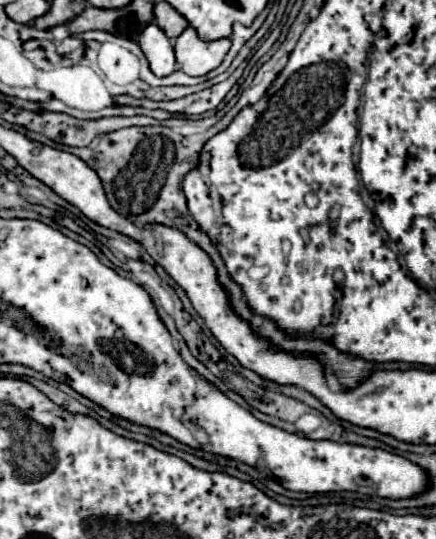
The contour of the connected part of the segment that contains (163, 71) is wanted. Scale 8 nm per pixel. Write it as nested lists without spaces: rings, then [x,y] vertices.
[[[149,24],[141,32],[139,46],[145,52],[145,58],[149,60],[149,66],[155,76],[169,76],[175,70],[173,46],[157,24]]]

